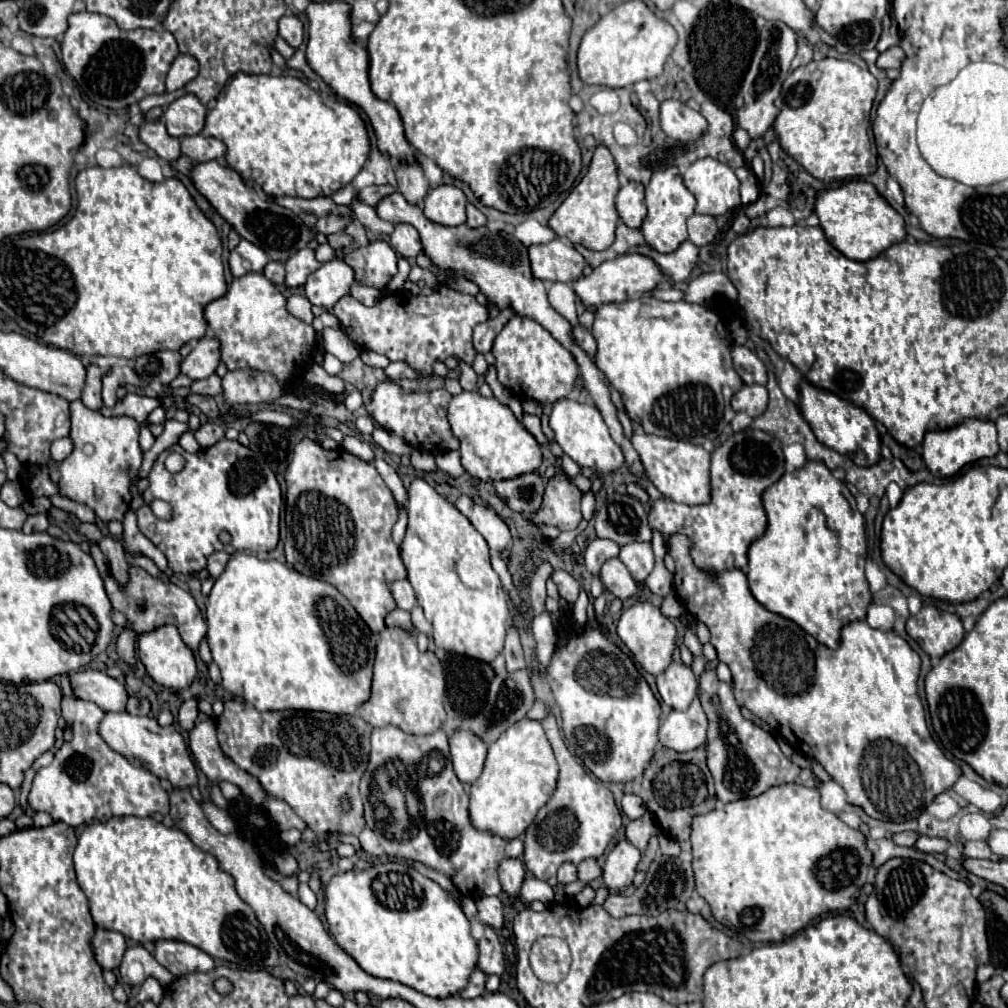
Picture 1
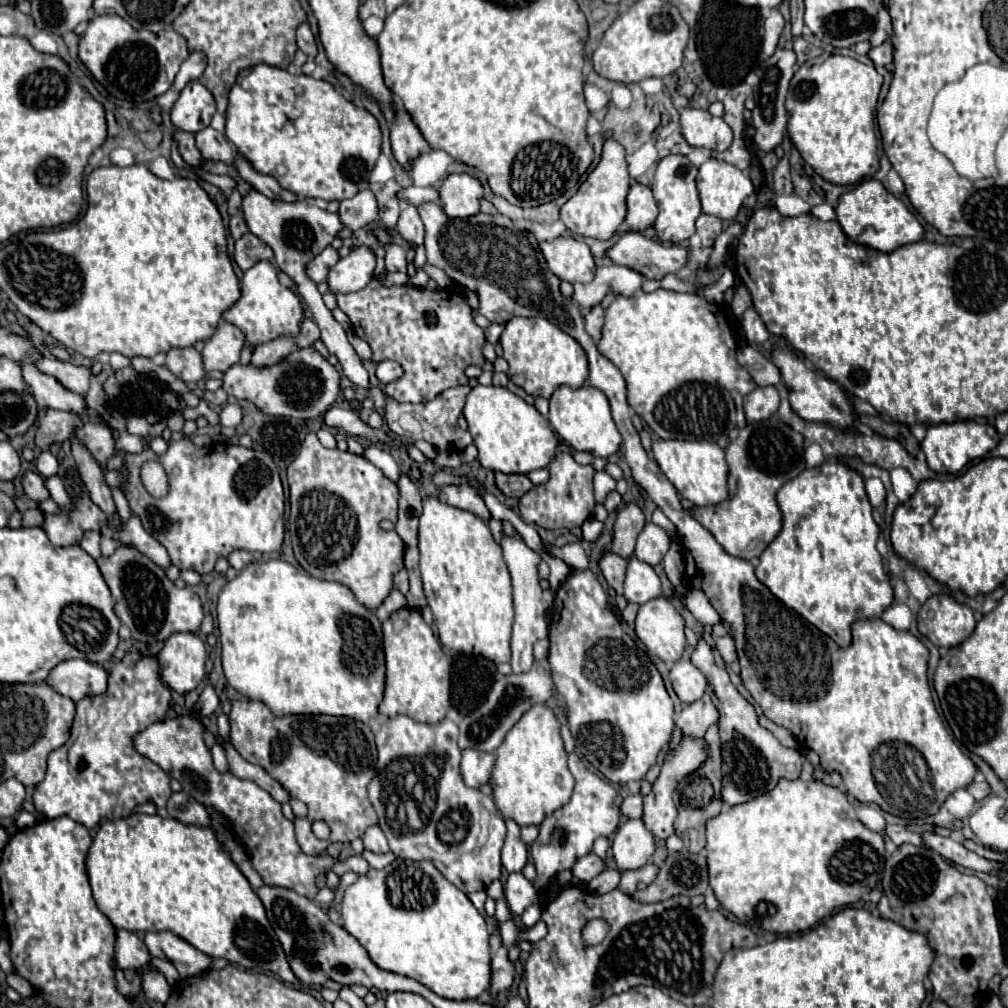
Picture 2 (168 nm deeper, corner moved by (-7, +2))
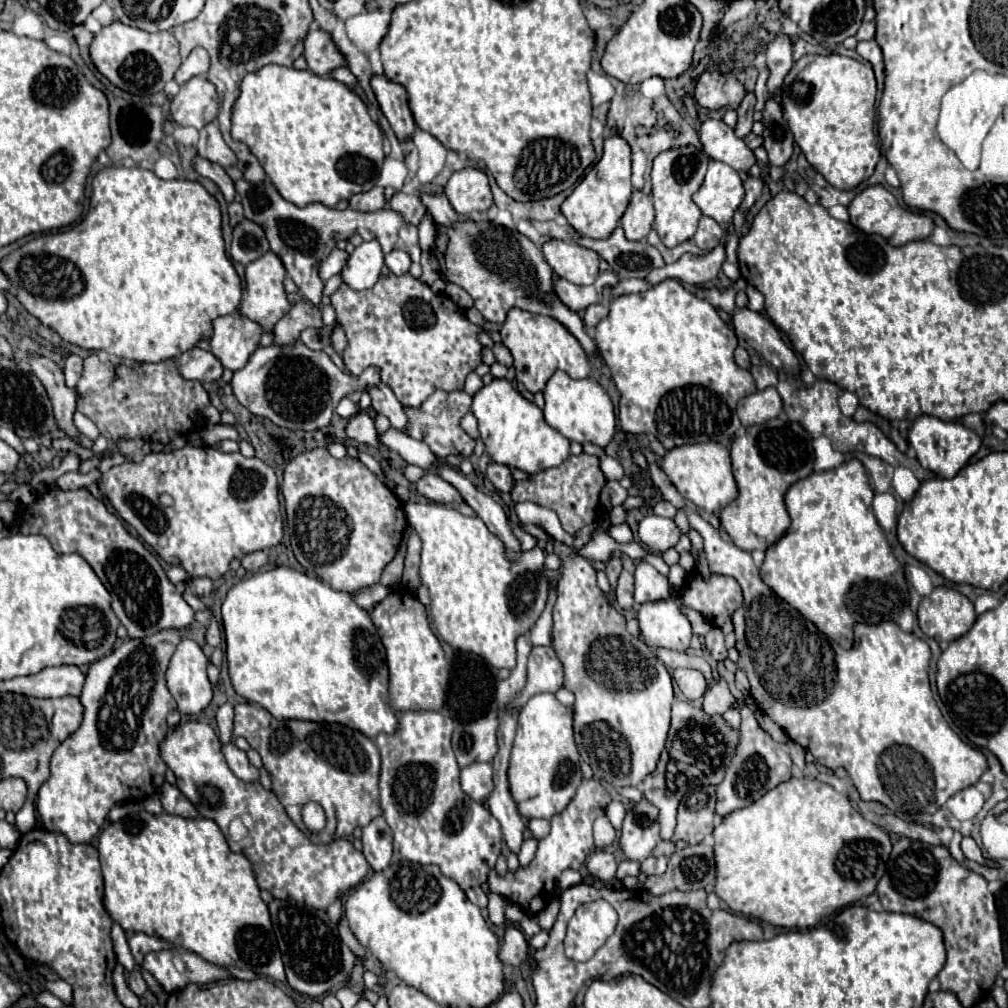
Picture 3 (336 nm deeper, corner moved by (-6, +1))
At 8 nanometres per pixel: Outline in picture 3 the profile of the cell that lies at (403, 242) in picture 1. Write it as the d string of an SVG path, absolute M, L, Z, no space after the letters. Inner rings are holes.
M395 192L393 198L389 200L389 206L391 206L395 212L403 214L403 218L405 218L407 222L415 224L415 226L421 222L423 214L427 212L427 208L423 208L423 202L419 200L419 196L415 196L415 194L405 194L405 192Z

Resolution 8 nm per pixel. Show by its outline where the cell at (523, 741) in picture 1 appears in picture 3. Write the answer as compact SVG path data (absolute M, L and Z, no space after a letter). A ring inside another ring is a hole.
M543 692L519 710L519 726L509 764L509 786L523 818L551 818L559 814L575 796L583 780L579 750L573 738L573 712L555 694Z

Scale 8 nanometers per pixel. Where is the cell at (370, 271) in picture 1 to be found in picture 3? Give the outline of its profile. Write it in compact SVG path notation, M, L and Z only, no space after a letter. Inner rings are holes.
M391 250L391 252L385 256L385 264L387 264L387 268L389 268L393 274L401 276L401 274L407 274L407 272L409 272L411 256L409 256L407 252L403 252L403 250Z

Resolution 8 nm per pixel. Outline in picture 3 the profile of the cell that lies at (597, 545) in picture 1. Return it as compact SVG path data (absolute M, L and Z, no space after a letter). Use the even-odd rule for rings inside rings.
M625 570L621 572L615 594L617 594L617 602L623 610L631 610L635 606L635 600L633 600L633 574L629 574Z

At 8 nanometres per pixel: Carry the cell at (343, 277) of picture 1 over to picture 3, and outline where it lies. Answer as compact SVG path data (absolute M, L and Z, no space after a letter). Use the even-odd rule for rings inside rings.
M371 240L363 242L353 250L341 276L343 282L349 284L353 290L367 290L379 280L381 268L383 268L381 246L377 240Z

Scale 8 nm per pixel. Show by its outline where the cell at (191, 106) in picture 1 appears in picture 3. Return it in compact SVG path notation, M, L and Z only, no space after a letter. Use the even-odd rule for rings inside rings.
M195 76L185 82L179 94L171 100L171 116L179 126L193 126L201 130L217 118L219 100L215 86L205 76Z

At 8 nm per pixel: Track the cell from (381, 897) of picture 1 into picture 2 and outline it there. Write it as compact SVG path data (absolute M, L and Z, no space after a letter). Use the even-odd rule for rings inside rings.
M396 859L388 869L370 869L346 887L340 915L344 929L358 939L370 959L384 971L416 979L446 999L476 999L490 985L490 951L484 917L430 861Z

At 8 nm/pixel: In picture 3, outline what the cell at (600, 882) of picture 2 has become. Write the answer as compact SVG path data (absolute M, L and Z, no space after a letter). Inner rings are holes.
M623 860L619 864L619 868L617 868L617 878L623 880L625 876L639 876L639 872L641 872L639 868L641 868L639 862L635 862L635 860Z

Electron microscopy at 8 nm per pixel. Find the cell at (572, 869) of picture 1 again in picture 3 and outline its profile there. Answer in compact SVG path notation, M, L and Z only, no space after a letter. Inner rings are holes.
M595 850L589 860L587 860L587 870L591 872L591 876L607 882L607 880L613 880L615 878L615 872L617 872L617 860L611 852L605 852L605 850Z

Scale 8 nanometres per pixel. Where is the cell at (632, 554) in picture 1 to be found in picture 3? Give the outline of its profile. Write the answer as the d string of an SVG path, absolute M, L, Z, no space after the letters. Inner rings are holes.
M649 514L639 522L639 538L651 552L661 554L663 550L667 550L679 542L681 530L677 528L677 524L671 518L661 518L661 516Z

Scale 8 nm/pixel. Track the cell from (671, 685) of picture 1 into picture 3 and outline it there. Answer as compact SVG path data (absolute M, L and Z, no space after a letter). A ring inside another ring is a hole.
M677 668L673 674L675 682L679 684L683 696L687 700L699 700L707 692L707 680L699 670L693 668Z

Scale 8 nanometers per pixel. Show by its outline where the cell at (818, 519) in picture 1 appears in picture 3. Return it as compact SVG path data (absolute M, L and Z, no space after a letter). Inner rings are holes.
M855 458L843 462L839 468L817 474L813 472L811 476L795 482L785 494L791 526L775 544L767 548L767 556L761 566L763 582L841 648L853 646L853 626L857 622L879 624L885 620L897 620L909 604L909 586L903 564L895 558L883 528L875 520L871 508L873 496L875 494L869 486L867 472Z

